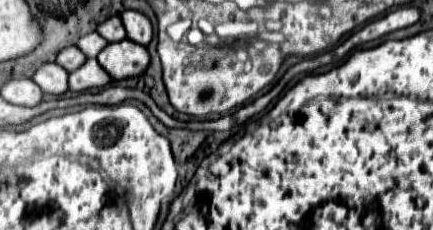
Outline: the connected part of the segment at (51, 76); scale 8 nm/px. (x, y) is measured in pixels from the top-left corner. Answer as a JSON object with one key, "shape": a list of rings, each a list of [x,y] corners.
{"shape":[[[43,64],[35,70],[33,82],[41,86],[45,94],[65,94],[69,90],[67,86],[67,70],[63,70],[57,64]]]}

